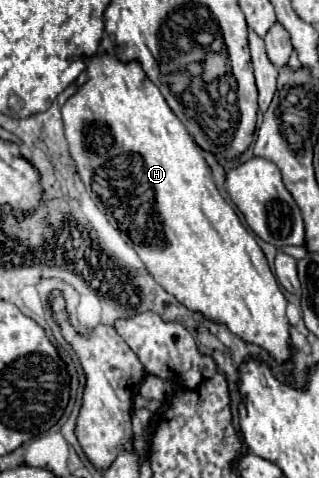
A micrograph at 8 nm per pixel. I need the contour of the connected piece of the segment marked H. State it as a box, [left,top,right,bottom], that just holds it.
[62,55,292,365]

